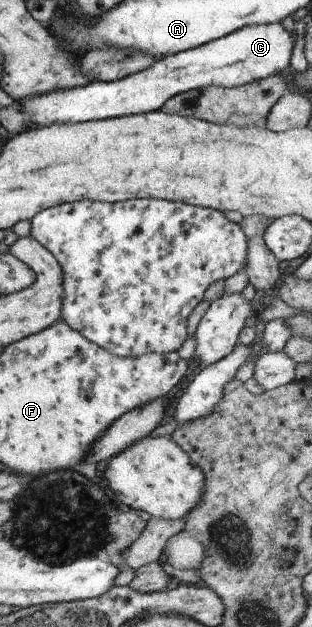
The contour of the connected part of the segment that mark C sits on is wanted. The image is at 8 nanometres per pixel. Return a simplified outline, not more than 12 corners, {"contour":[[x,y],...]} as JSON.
{"contour":[[253,24],[123,80],[21,100],[38,127],[153,112],[281,74],[293,34]]}

